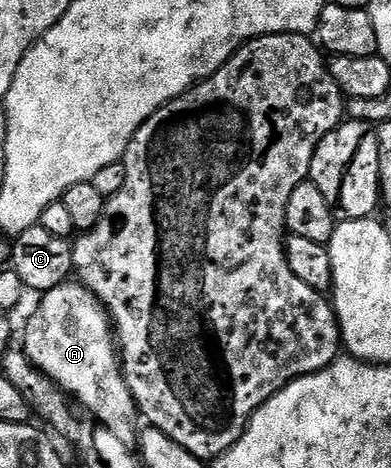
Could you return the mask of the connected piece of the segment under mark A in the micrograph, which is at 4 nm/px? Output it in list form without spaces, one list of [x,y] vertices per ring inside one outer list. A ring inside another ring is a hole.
[[[78,281],[62,283],[40,299],[43,300],[32,313],[21,344],[28,361],[51,378],[98,426],[107,427],[121,441],[134,444],[141,416],[123,376],[117,335],[107,308]]]

